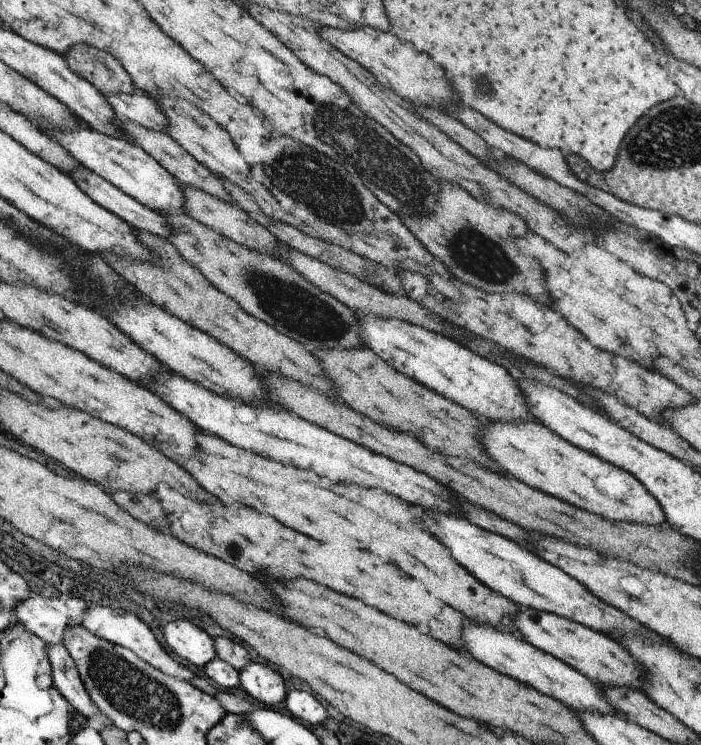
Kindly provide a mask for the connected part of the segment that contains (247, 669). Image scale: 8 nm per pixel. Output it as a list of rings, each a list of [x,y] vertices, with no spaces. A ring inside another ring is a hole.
[[[249,662],[239,671],[239,686],[264,706],[276,706],[284,701],[288,694],[282,676],[268,664],[256,662]]]

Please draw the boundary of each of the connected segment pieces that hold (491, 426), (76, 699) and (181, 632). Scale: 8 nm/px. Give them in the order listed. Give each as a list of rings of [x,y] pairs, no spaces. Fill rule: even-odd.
[[[485,421],[481,426],[481,441],[489,457],[503,468],[504,473],[572,506],[633,525],[658,527],[666,522],[660,503],[635,476],[574,446],[541,422]]]
[[[62,644],[50,645],[49,661],[52,662],[56,687],[64,695],[64,698],[71,702],[74,712],[86,720],[90,716],[98,716],[104,726],[112,726],[111,720],[91,701],[90,695],[80,678],[76,663],[70,656],[68,649]]]
[[[188,620],[170,622],[164,628],[162,640],[178,657],[192,662],[194,666],[204,666],[216,657],[212,638]]]

